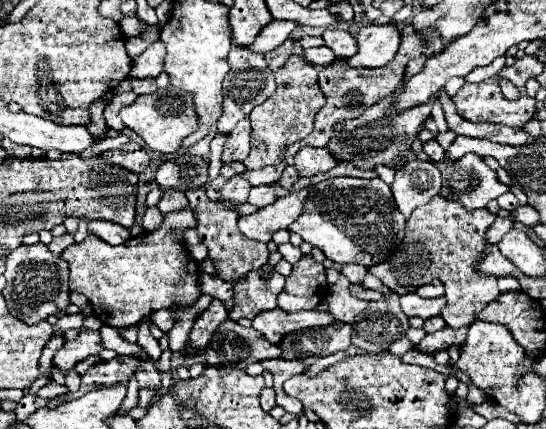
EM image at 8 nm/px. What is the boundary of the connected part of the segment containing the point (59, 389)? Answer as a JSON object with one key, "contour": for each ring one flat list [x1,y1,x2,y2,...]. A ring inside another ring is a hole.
{"contour":[[50,380,46,386,42,386,38,390,38,396,40,398,54,398,54,396,60,396,60,394,66,394,68,392,68,386,64,384,56,384,54,380]]}

